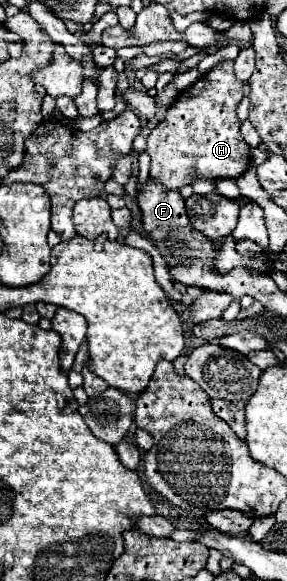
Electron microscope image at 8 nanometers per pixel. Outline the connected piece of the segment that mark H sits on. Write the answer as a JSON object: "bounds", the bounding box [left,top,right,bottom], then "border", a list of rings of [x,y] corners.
{"bounds":[147,61,249,189],"border":[[[219,61],[197,83],[181,91],[165,119],[151,131],[147,153],[151,155],[151,177],[169,189],[181,189],[195,177],[237,179],[249,167],[249,145],[239,133],[235,109],[243,99],[243,83],[235,79],[233,61]]]}

